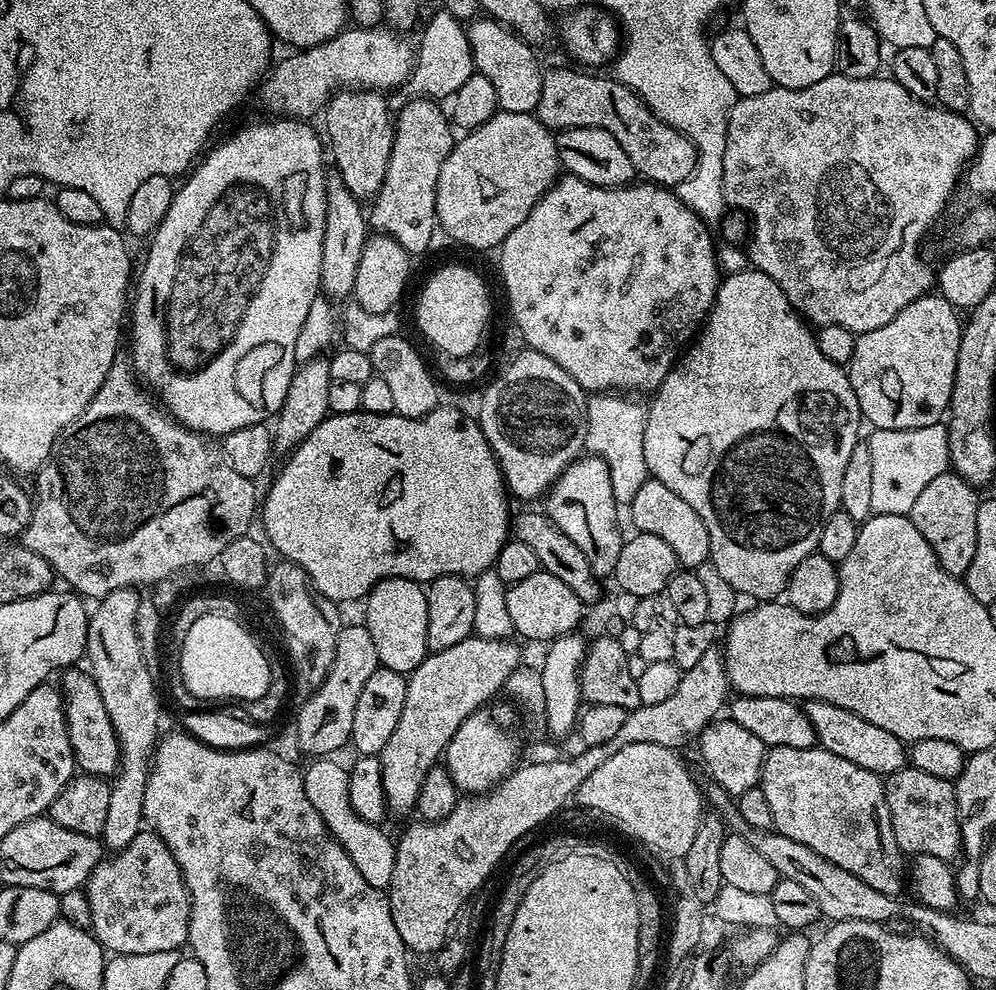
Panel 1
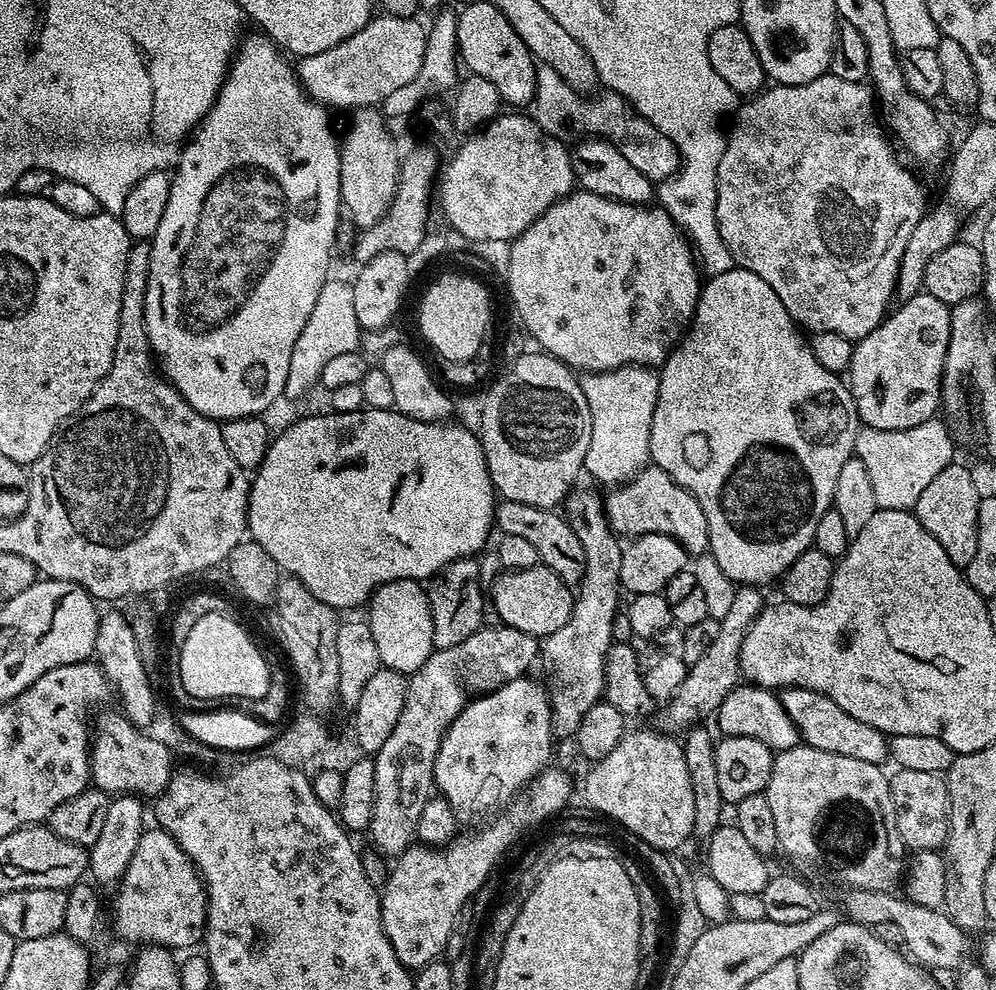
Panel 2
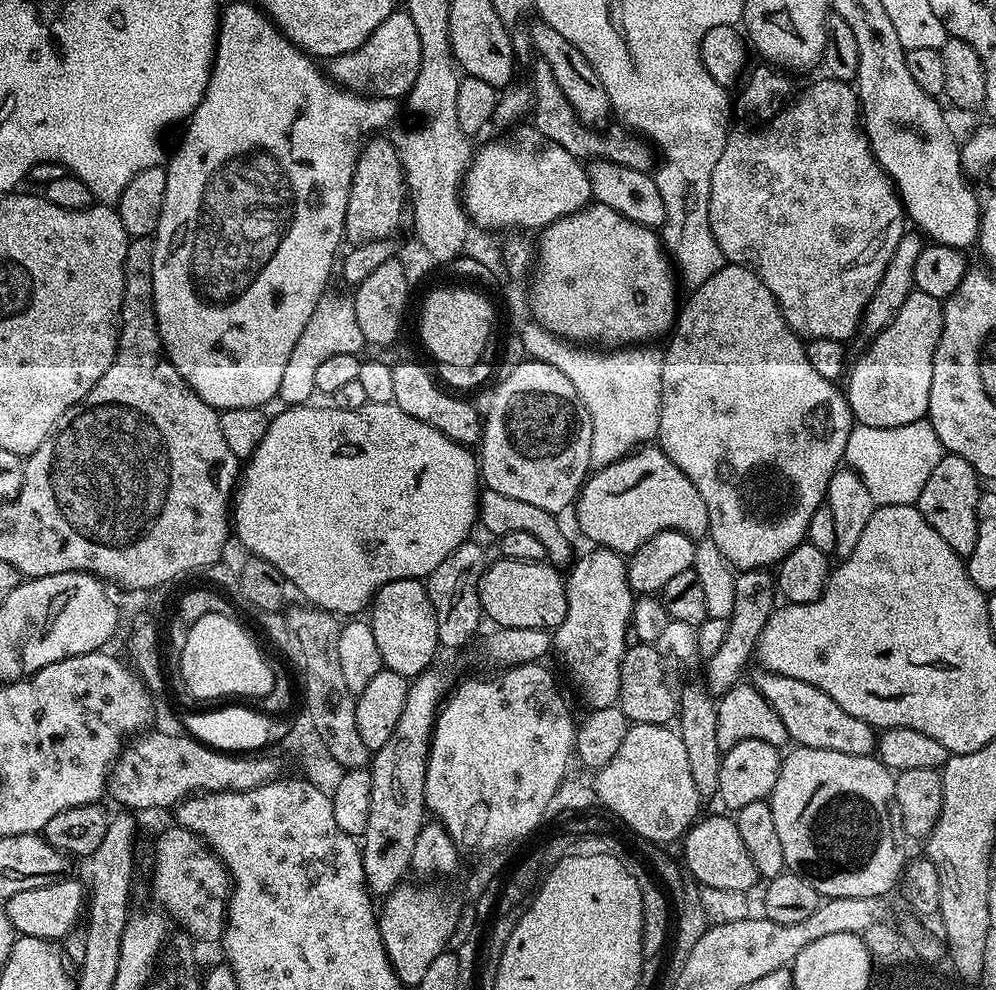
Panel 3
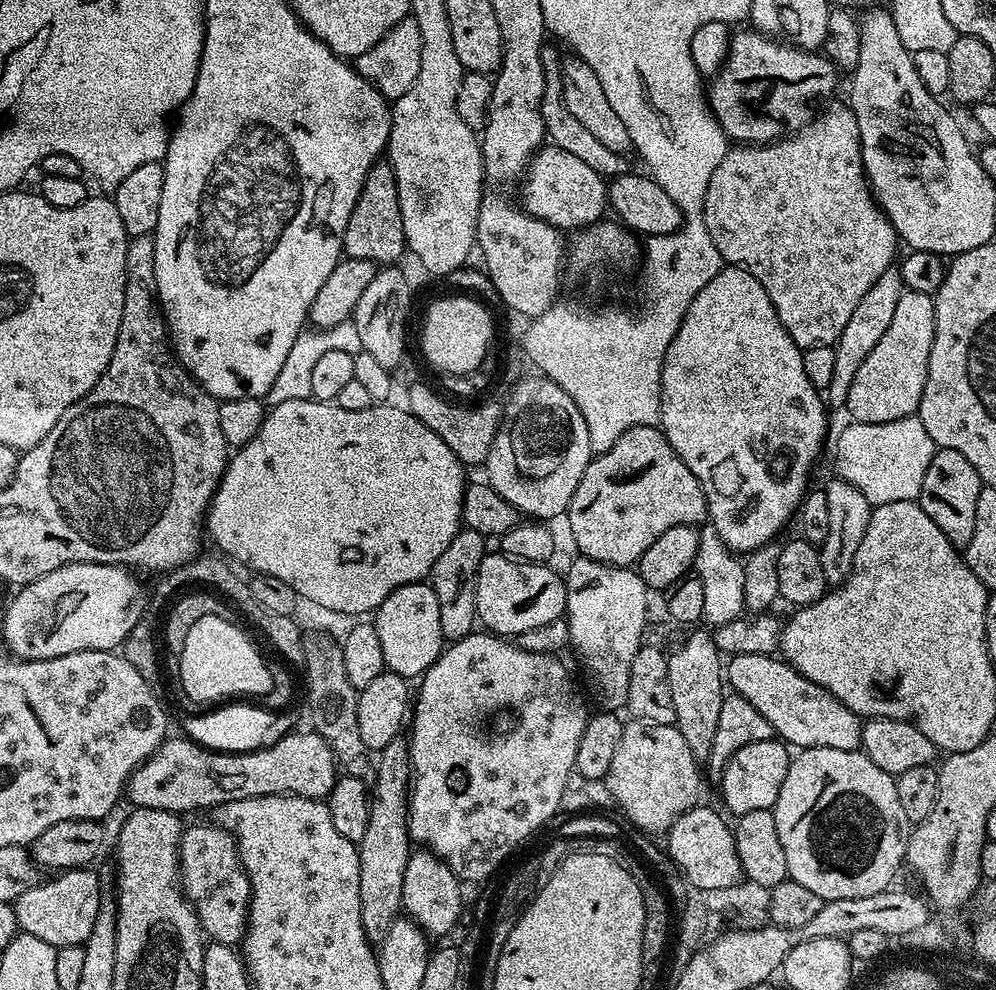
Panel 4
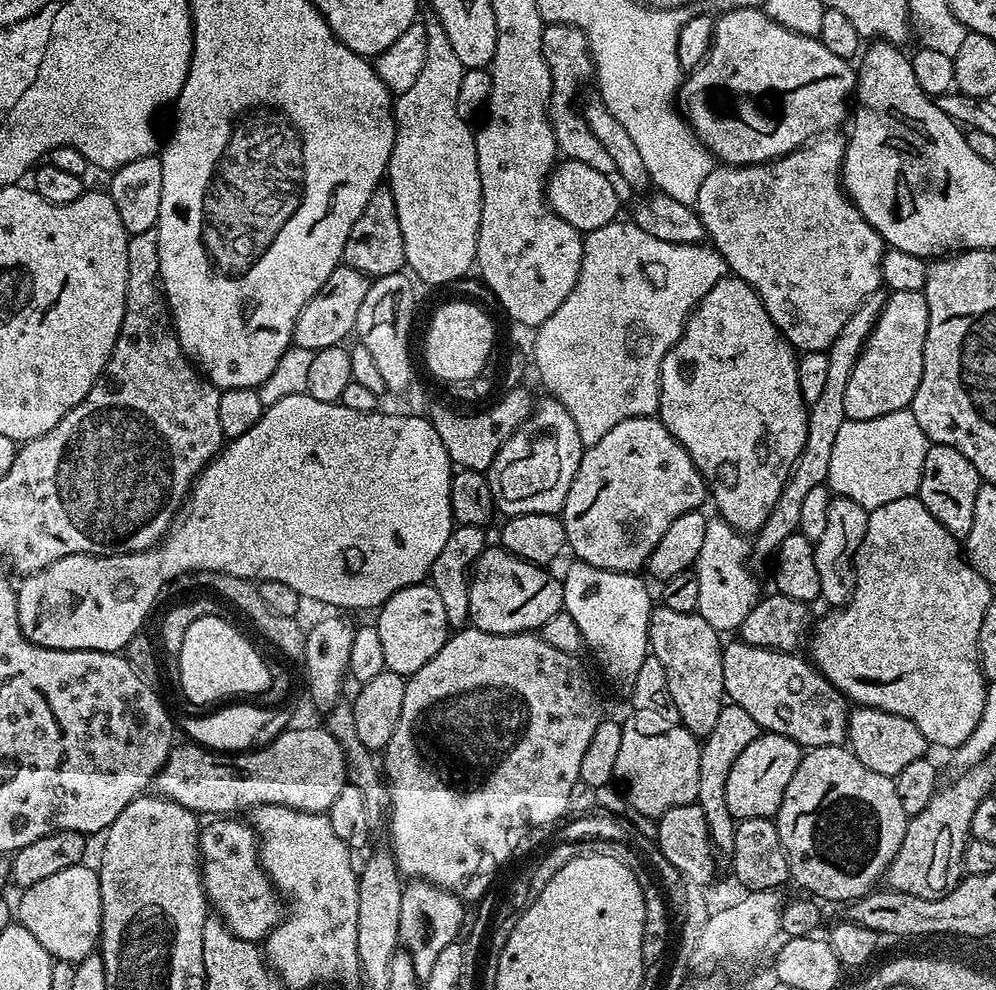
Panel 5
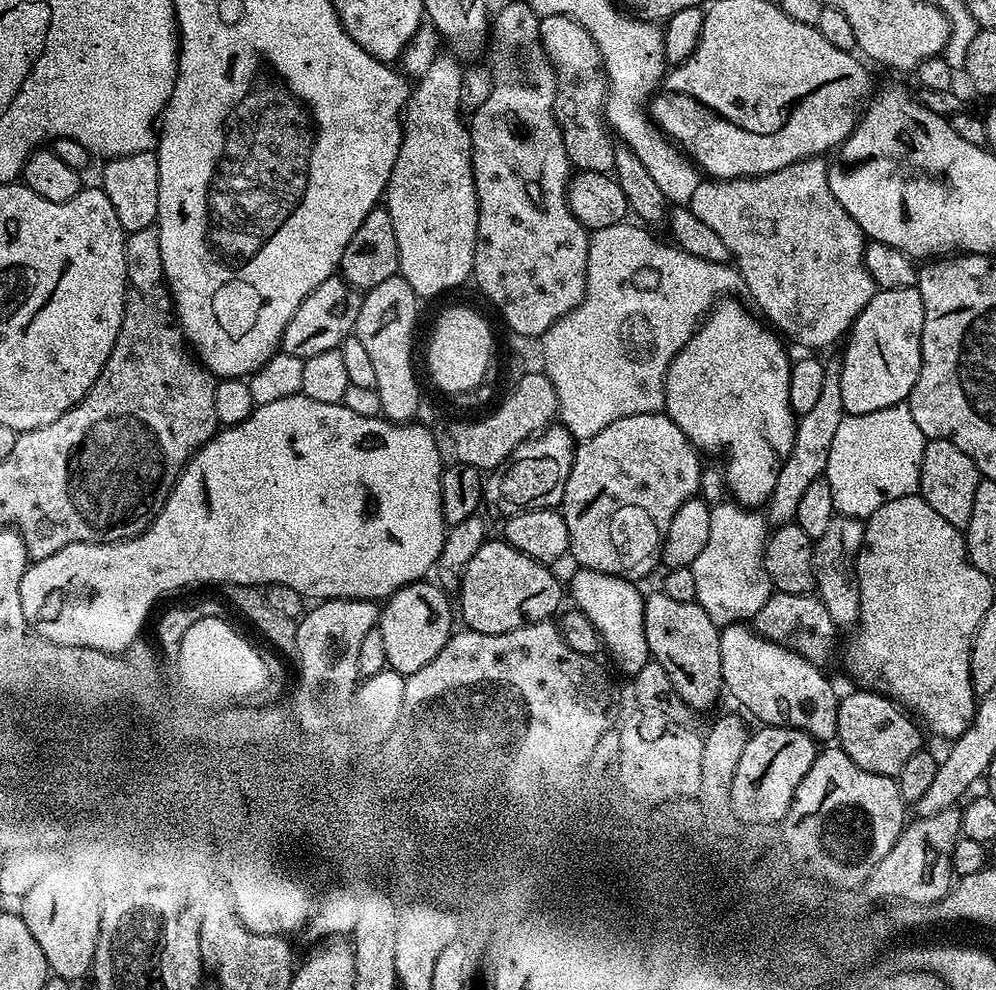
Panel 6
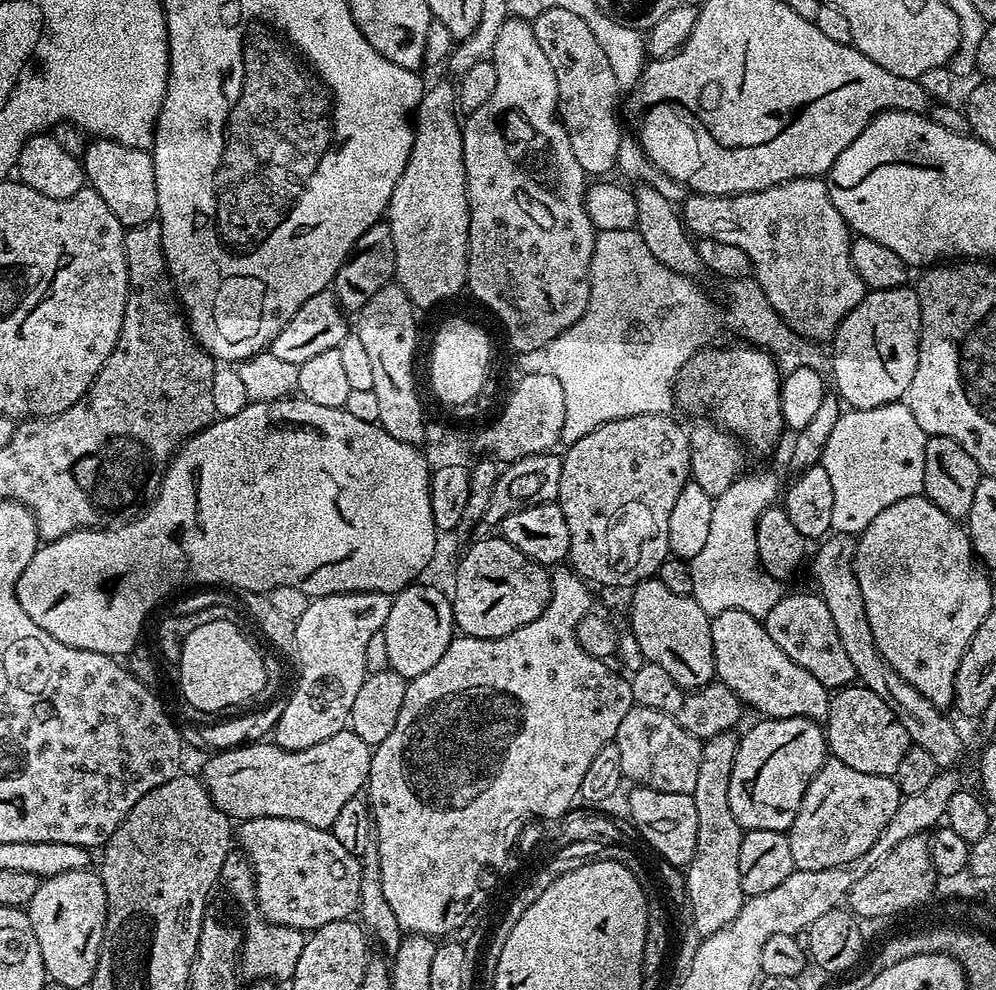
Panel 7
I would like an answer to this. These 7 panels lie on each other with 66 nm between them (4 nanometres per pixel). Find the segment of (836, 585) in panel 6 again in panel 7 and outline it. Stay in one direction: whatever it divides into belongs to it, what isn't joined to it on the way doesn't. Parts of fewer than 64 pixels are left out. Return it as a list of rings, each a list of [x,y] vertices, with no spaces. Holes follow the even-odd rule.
[[[841,532],[829,535],[819,541],[820,549],[816,552],[816,562],[812,568],[816,574],[818,594],[826,602],[830,615],[834,617],[834,627],[838,629],[838,639],[850,657],[850,663],[856,671],[856,680],[863,687],[874,690],[890,710],[906,726],[909,741],[915,747],[926,750],[930,758],[934,758],[937,769],[952,770],[964,756],[964,740],[960,732],[944,717],[945,713],[926,694],[918,694],[890,662],[878,650],[874,630],[870,630],[870,618],[866,618],[866,602],[862,602],[862,590],[856,577],[856,542],[855,535],[847,536]]]

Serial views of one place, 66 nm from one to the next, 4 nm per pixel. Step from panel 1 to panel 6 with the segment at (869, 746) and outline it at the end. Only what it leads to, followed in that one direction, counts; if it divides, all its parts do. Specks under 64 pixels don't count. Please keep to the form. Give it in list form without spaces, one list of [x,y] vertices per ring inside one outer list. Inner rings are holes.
[[[747,623],[726,624],[720,628],[720,649],[722,650],[722,678],[724,679],[724,692],[732,695],[753,721],[773,728],[797,728],[810,734],[817,742],[835,741],[838,730],[838,706],[840,696],[836,688],[823,676],[817,665],[806,662],[798,654],[762,638]]]

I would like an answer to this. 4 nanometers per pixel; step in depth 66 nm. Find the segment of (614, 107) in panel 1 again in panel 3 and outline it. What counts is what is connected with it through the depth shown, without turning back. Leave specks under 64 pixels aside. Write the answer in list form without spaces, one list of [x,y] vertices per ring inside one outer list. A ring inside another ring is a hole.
[[[537,59],[535,61],[536,69],[532,72],[532,81],[530,87],[532,90],[532,106],[530,109],[530,120],[537,132],[541,132],[546,138],[550,138],[550,142],[558,142],[558,146],[562,146],[562,150],[570,150],[570,154],[580,157],[581,161],[588,162],[593,158],[602,160],[613,160],[622,166],[630,166],[634,170],[642,170],[648,172],[653,167],[652,156],[654,152],[651,147],[639,135],[624,134],[628,136],[604,136],[597,129],[588,127],[574,114],[574,110],[570,106],[570,102],[566,102],[566,98],[562,94],[562,90],[558,90],[558,82],[554,82],[554,74],[550,74],[550,66],[546,61]]]

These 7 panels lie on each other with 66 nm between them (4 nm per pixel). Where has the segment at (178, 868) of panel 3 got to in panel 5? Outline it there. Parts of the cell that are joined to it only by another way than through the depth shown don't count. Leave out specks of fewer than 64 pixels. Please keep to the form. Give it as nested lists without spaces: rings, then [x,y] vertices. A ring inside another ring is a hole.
[[[240,818],[209,820],[212,821],[200,829],[200,879],[204,881],[208,903],[235,936],[263,941],[282,919],[282,897],[260,864],[256,831]]]

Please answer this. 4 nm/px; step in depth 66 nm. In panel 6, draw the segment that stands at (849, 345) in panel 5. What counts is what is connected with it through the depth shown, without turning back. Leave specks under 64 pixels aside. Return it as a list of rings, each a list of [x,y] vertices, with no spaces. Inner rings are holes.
[[[828,360],[824,377],[822,378],[822,391],[818,394],[812,409],[799,417],[796,421],[794,446],[782,462],[782,470],[778,470],[778,478],[774,482],[772,496],[766,505],[766,520],[769,525],[779,526],[791,524],[796,519],[798,502],[803,492],[810,486],[810,482],[821,479],[826,470],[826,462],[830,458],[830,445],[834,442],[834,433],[844,420],[846,413],[842,406],[842,382],[840,381],[840,360]]]

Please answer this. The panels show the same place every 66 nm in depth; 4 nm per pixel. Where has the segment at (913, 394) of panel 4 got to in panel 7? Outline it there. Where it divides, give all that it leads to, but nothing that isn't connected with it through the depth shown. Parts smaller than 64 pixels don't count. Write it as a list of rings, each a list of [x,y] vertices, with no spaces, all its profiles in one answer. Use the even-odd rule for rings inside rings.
[[[911,287],[872,290],[864,295],[862,302],[846,314],[830,340],[830,380],[836,383],[835,395],[849,409],[870,410],[903,401],[908,394],[910,378],[918,366],[920,345],[920,303]]]

